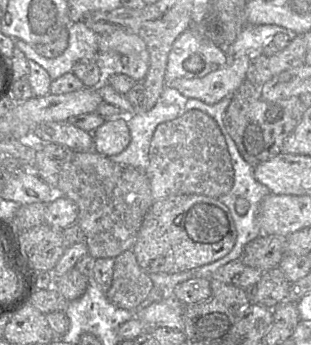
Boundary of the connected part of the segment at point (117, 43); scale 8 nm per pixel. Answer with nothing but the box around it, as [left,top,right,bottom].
[96,30,149,82]

